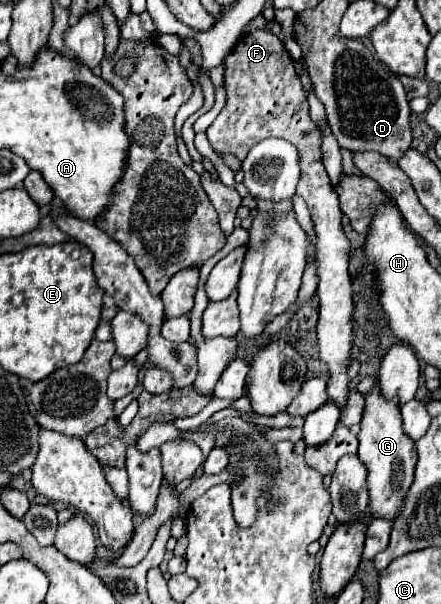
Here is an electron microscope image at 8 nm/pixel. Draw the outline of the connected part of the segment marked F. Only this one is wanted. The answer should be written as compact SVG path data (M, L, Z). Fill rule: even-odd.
M268 28L248 30L224 60L224 88L226 106L220 110L216 120L206 130L210 144L220 154L234 154L244 160L254 144L264 138L284 138L298 148L300 154L300 182L296 194L308 204L316 236L318 236L318 298L320 298L320 320L318 320L318 346L320 358L330 368L328 396L340 408L348 394L346 368L350 364L350 338L352 338L352 281L348 274L348 252L350 242L340 224L340 202L338 194L330 184L330 178L322 164L322 132L308 114L308 102L296 76L294 62L286 52L278 36Z

